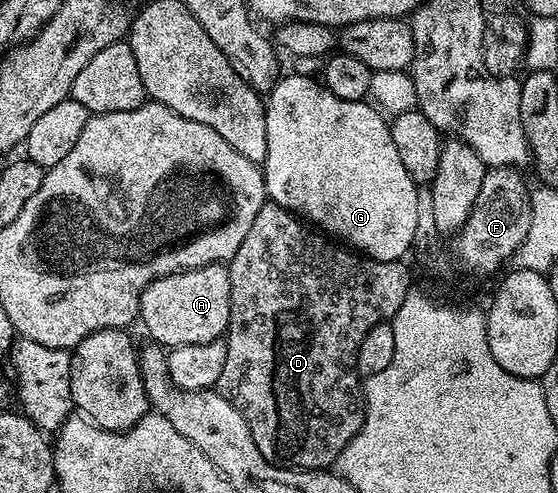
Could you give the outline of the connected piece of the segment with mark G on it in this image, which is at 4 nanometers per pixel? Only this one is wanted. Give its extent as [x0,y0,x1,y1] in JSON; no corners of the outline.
[260,73,420,261]

